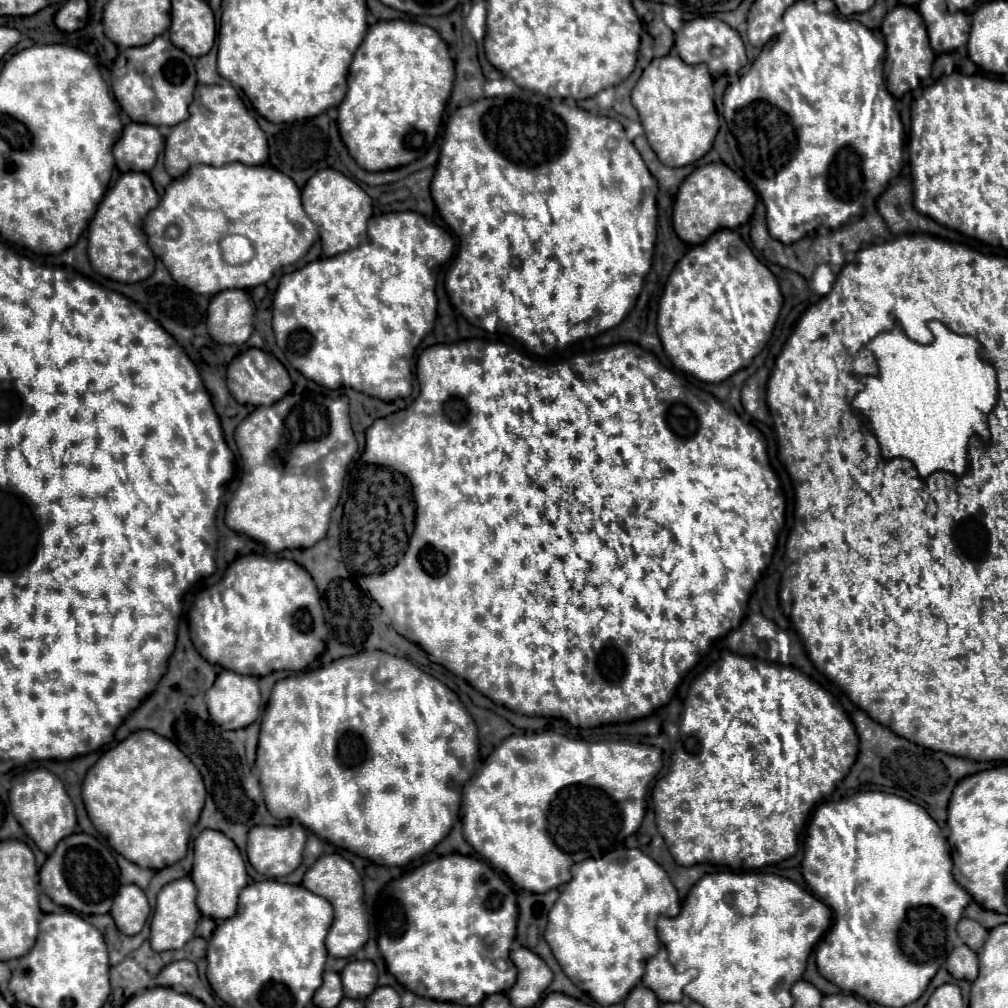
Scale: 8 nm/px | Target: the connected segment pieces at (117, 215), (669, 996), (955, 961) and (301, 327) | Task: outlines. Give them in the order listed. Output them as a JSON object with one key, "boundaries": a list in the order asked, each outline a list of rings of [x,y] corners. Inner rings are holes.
{"boundaries":[[[[143,172],[123,174],[113,188],[107,190],[103,202],[99,204],[95,218],[89,224],[89,262],[93,270],[115,282],[141,282],[149,278],[155,270],[155,254],[147,244],[147,234],[143,232],[145,216],[159,204],[159,196],[151,184],[151,178]]],[[[661,948],[659,954],[647,962],[641,982],[657,994],[659,1002],[681,1002],[683,997],[686,997],[683,994],[683,988],[691,980],[695,980],[695,978],[681,978],[673,970],[671,962],[667,960],[667,950]]],[[[965,944],[957,946],[947,958],[947,970],[957,980],[973,982],[977,978],[977,968],[979,968],[977,954],[973,950],[969,950]]],[[[389,212],[383,216],[369,216],[367,220],[367,232],[361,238],[359,246],[355,250],[349,252],[341,252],[337,256],[325,256],[322,246],[321,256],[307,264],[301,270],[295,270],[293,274],[285,274],[279,282],[279,288],[275,292],[273,298],[273,332],[275,332],[275,340],[277,346],[283,350],[283,354],[287,356],[289,364],[293,368],[297,368],[305,378],[317,382],[323,388],[329,390],[337,390],[337,388],[353,388],[359,390],[367,396],[379,398],[379,400],[397,400],[397,398],[409,398],[411,396],[411,380],[413,380],[413,372],[411,372],[411,364],[413,364],[413,354],[417,344],[433,330],[435,324],[435,316],[437,316],[437,298],[435,298],[435,276],[437,270],[443,262],[447,262],[453,254],[455,242],[451,238],[451,234],[431,222],[425,220],[425,216],[417,214],[417,212]]]]}

